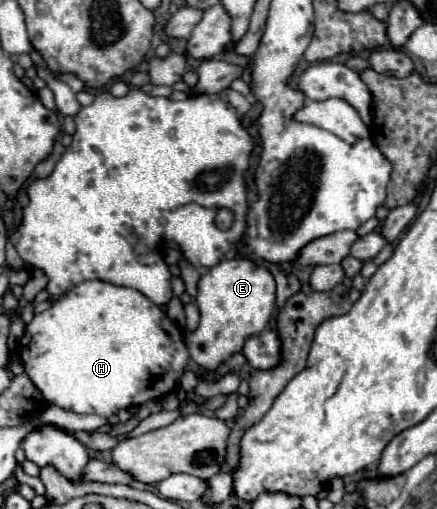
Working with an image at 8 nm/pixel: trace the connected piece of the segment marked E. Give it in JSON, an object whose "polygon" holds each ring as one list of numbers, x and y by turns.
{"polygon":[[224,259,218,265,214,265,208,273,204,273,200,277,200,283,198,283,196,305,200,309,200,325,198,325,196,331,184,335,186,347,190,349,190,357,202,369,214,373,228,357,232,357,236,353,242,353,242,347,244,347,248,337,260,335,266,329,268,319,274,311,274,299,276,299,276,285,274,285,272,273,266,267,256,265,248,259,230,259,230,261]]}

